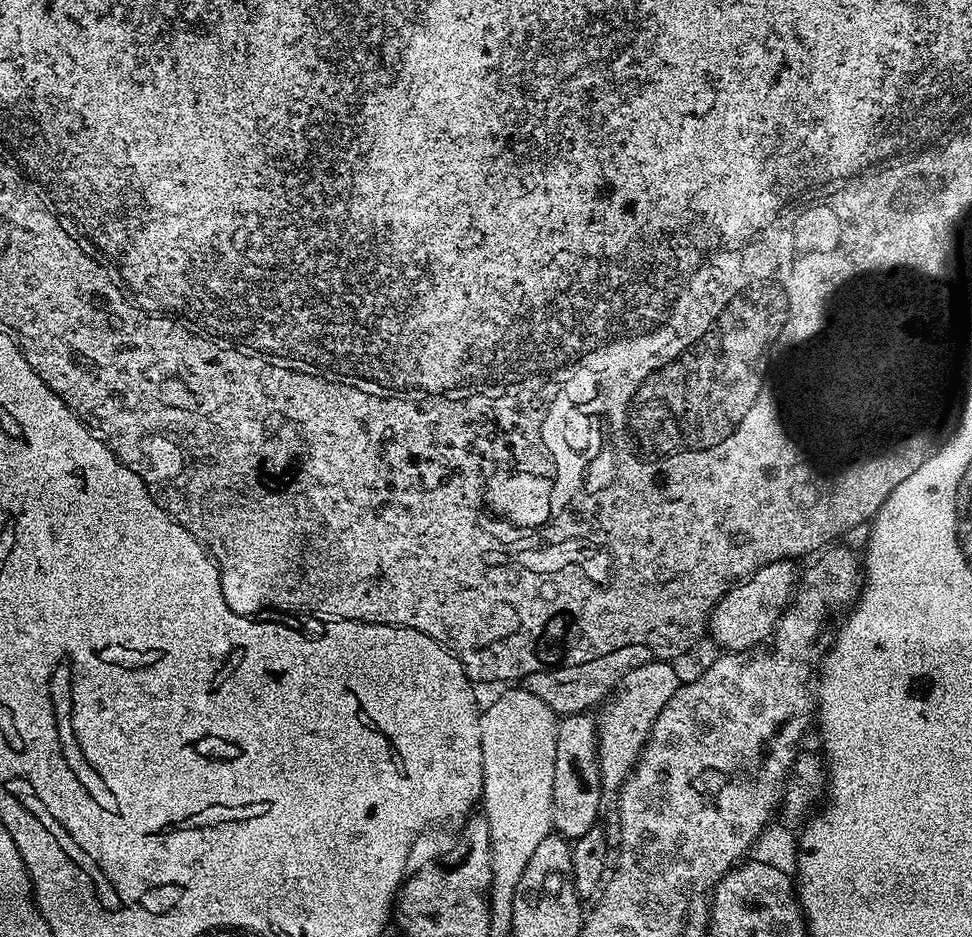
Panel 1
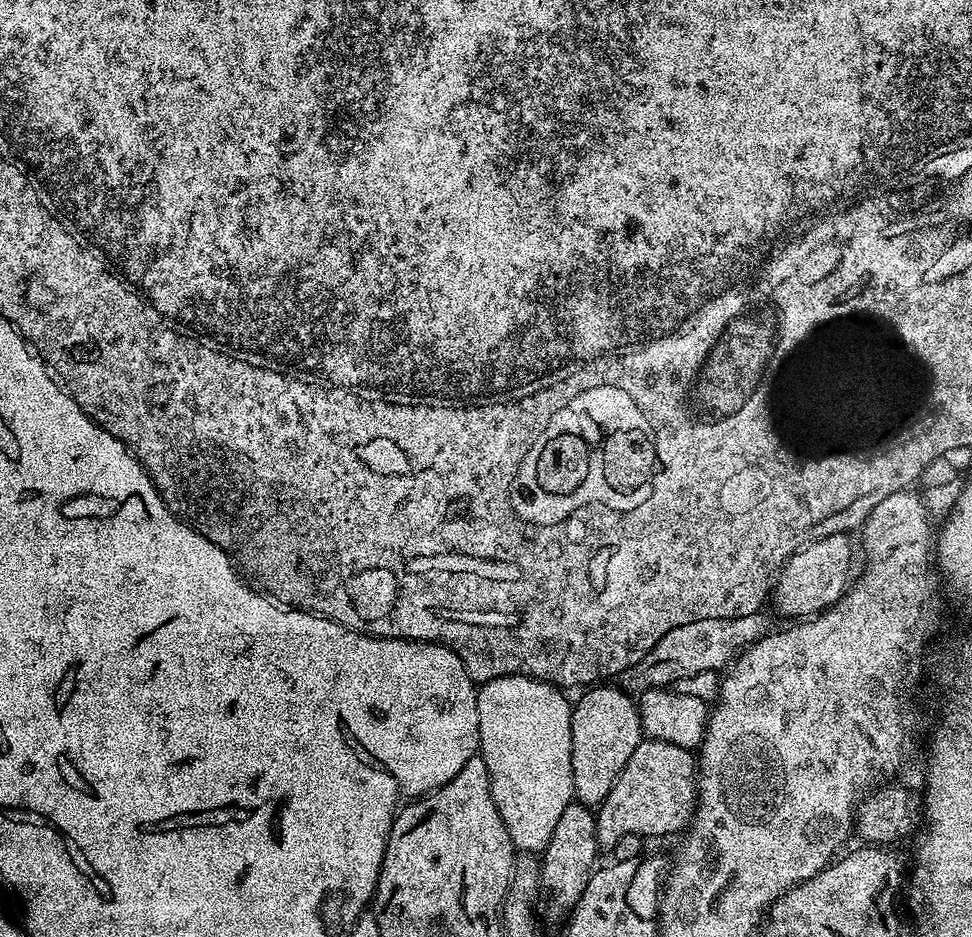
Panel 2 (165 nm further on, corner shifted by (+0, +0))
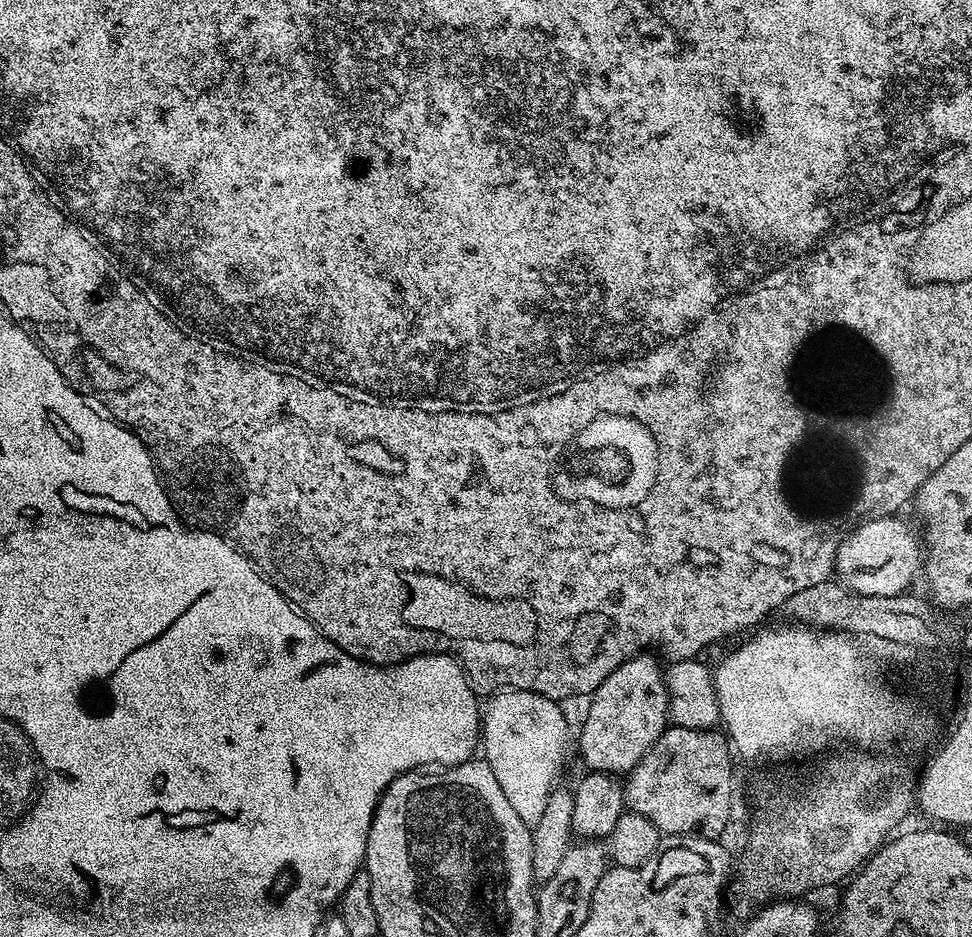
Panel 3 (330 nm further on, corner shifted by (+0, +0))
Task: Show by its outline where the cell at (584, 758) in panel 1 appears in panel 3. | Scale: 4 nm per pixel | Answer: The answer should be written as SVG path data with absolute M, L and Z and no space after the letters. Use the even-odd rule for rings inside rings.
M648 654L633 656L618 666L618 670L592 693L587 704L588 713L580 728L580 756L585 769L593 772L631 772L670 724L666 676Z

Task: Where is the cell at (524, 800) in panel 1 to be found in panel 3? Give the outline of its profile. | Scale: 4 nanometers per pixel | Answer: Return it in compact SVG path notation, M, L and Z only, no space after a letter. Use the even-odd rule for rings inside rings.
M501 690L491 697L492 700L482 708L482 759L490 766L490 770L494 770L494 778L498 778L498 786L502 786L502 794L506 794L506 799L510 801L510 806L514 806L518 818L522 818L522 822L526 822L530 826L538 822L538 818L542 818L542 813L546 810L546 802L550 799L554 789L557 787L556 779L560 776L560 771L564 768L564 755L568 752L568 720L564 717L564 712L557 701L546 698L537 692L518 692L515 690Z

